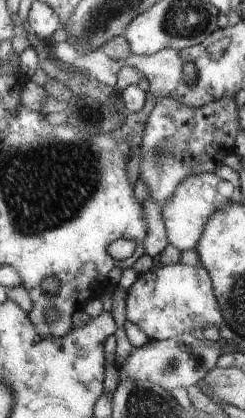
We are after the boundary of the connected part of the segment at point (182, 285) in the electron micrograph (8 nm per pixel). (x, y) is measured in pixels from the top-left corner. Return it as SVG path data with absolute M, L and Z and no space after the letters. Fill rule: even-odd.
M181 262L153 266L146 273L137 274L126 293L126 319L135 323L152 341L168 340L184 333L199 334L211 326L220 329L224 323L221 307L211 287L211 278L203 266Z

